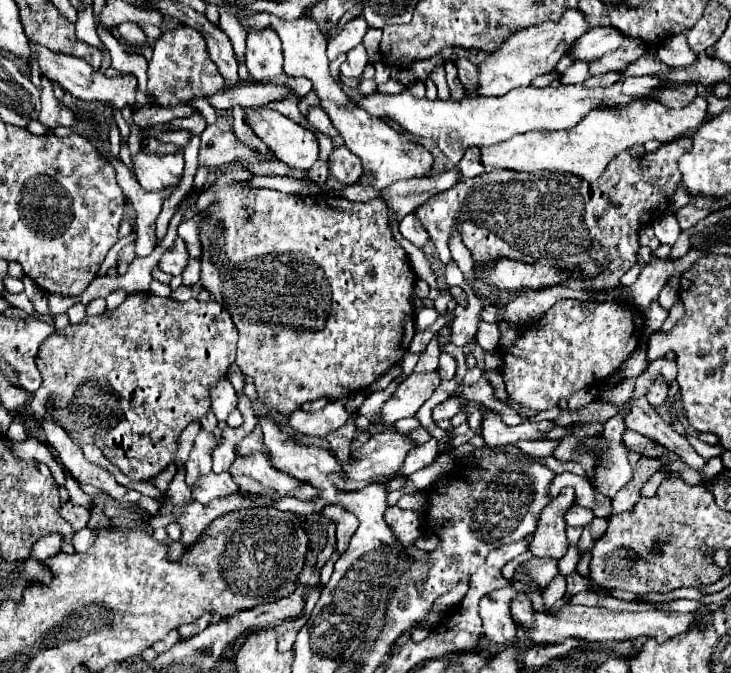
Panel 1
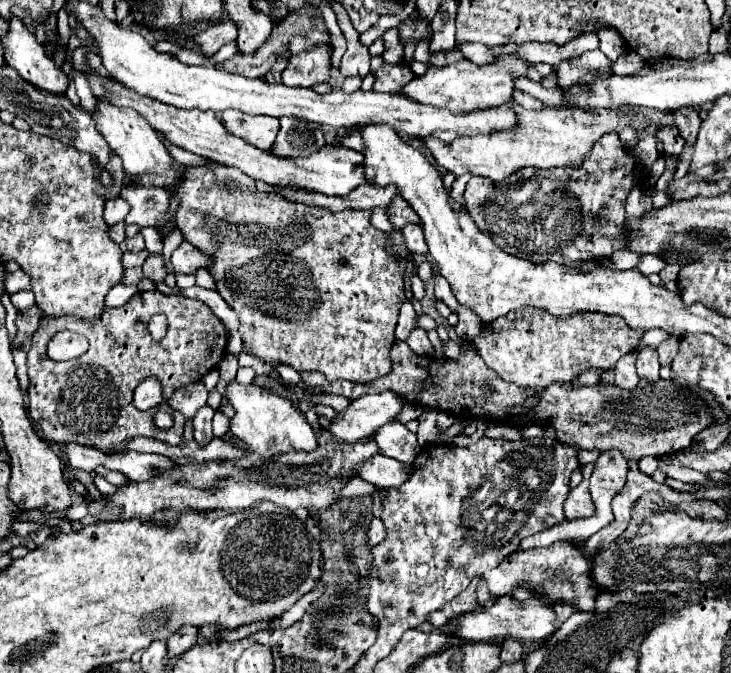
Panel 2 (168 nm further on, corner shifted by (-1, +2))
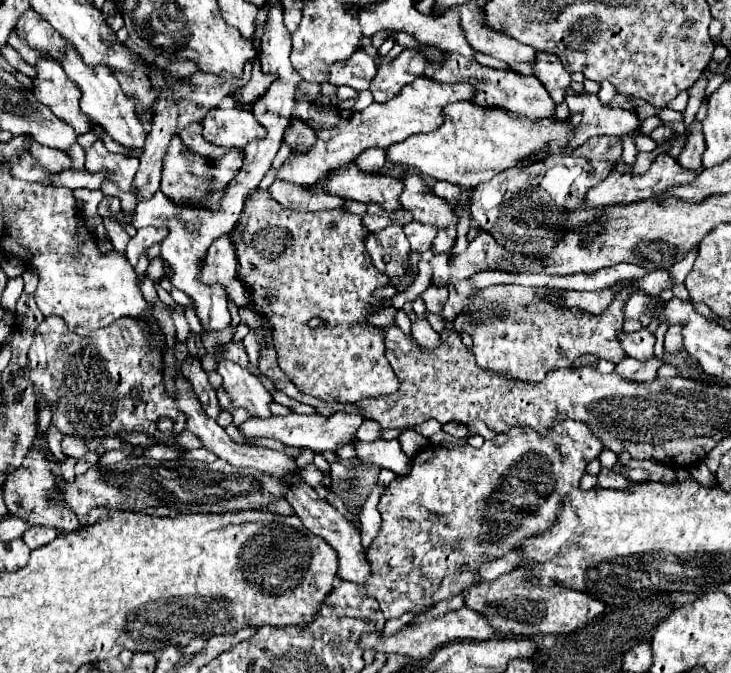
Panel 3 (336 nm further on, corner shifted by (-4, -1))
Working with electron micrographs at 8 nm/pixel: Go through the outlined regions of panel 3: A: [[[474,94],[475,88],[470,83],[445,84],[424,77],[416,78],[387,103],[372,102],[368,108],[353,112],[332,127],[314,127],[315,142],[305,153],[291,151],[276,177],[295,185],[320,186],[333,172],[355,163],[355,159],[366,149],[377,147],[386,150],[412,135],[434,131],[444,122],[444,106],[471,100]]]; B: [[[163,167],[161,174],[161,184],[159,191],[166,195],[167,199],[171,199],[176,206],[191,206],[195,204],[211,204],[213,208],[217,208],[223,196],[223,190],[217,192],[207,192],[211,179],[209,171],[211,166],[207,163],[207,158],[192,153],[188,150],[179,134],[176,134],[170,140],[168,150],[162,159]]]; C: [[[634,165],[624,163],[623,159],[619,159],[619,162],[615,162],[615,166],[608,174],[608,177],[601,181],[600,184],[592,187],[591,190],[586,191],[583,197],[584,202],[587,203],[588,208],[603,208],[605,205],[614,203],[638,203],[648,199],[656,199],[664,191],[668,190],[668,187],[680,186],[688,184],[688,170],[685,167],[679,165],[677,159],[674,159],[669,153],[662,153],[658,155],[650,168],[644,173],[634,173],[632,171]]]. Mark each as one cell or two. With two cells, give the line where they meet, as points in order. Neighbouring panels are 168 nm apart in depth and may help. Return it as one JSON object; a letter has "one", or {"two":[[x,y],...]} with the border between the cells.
{"A":"one","B":"one","C":"one"}

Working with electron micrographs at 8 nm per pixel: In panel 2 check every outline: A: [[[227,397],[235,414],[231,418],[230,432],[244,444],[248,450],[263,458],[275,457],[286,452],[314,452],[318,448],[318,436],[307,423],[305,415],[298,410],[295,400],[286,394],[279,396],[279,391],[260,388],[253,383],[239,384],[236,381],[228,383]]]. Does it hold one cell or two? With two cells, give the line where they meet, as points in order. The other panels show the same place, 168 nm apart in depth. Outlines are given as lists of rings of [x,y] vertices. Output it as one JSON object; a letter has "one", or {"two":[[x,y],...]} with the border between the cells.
{"A":"one"}

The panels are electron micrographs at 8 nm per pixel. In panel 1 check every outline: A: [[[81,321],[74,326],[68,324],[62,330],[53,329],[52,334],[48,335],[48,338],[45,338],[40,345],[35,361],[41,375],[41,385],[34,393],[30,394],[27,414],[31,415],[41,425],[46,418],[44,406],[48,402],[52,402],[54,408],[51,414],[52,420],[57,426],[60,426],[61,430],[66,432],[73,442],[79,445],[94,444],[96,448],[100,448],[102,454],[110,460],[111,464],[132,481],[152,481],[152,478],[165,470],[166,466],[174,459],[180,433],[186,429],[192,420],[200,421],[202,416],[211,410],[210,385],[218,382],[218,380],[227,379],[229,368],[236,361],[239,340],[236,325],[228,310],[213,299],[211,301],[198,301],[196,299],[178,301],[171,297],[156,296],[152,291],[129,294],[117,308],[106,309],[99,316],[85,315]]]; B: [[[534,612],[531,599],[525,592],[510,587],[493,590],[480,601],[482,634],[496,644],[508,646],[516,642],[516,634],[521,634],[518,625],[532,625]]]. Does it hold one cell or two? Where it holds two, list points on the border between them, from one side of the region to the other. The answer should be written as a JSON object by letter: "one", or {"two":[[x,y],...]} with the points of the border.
{"A":"one","B":{"two":[[517,592],[509,603],[509,614],[518,624]]}}

